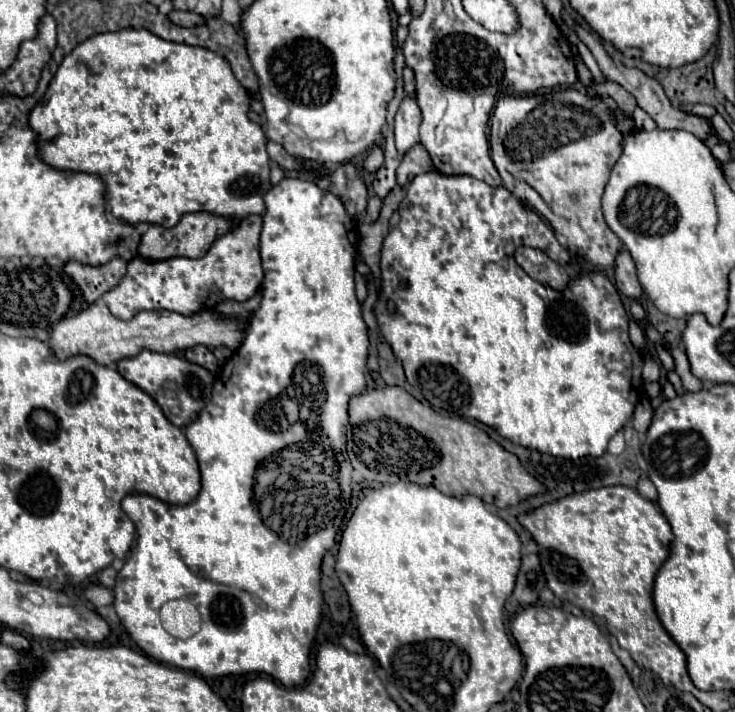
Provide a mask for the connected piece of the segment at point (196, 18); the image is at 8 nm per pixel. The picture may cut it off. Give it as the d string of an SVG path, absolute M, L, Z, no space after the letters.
M172 9L168 13L168 19L172 19L172 23L176 23L180 27L196 27L196 25L204 23L204 17L190 13L190 11L176 11L176 9Z

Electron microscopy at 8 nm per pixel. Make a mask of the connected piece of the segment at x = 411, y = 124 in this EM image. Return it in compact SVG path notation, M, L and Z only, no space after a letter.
M404 97L394 121L394 143L400 157L404 157L418 143L420 123L422 123L422 115L416 105L416 99Z

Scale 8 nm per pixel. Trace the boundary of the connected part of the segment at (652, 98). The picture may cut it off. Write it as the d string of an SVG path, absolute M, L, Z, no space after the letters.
M576 25L576 33L578 33L578 37L582 39L582 43L590 49L590 53L594 55L594 59L596 59L598 67L602 69L604 77L606 77L606 79L610 79L610 81L620 83L626 91L630 91L630 93L636 97L638 107L642 107L642 109L644 109L644 111L646 111L646 113L648 113L648 115L656 121L656 125L658 125L660 129L684 129L684 131L688 131L688 133L696 135L698 139L704 139L704 141L710 137L712 127L710 127L710 121L708 121L708 119L696 117L696 115L692 115L692 113L688 113L688 111L682 111L682 109L674 109L674 107L670 105L668 97L664 95L662 85L660 85L656 79L652 79L652 77L644 75L640 69L636 69L636 67L616 65L616 63L614 63L614 59L606 53L606 49L604 49L604 45L602 45L600 37L598 37L594 31L588 31L588 29L584 29L584 27Z

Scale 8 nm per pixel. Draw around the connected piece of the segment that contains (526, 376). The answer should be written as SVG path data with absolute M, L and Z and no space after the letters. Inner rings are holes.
M430 171L416 175L414 181L406 189L406 199L400 205L400 223L388 233L382 245L382 259L380 259L380 269L382 269L382 297L380 305L374 307L374 315L378 319L380 333L386 337L386 341L392 345L392 351L396 357L402 359L406 379L412 387L418 387L426 401L446 413L454 413L458 417L470 417L476 419L492 429L498 431L500 437L510 439L516 445L536 449L540 453L548 453L554 457L568 457L568 459L578 459L578 457L600 457L606 451L606 445L610 437L620 431L634 413L636 403L644 395L644 381L642 381L642 365L644 359L640 351L632 345L630 333L628 333L628 323L630 317L620 301L620 295L616 287L600 273L588 271L574 279L564 291L554 291L548 285L542 285L528 277L524 269L514 261L514 251L522 245L542 249L550 259L556 263L568 263L570 255L568 251L558 243L554 237L554 231L536 215L536 211L528 205L524 205L520 199L516 199L508 189L504 187L490 187L484 181L478 181L468 175L458 175L458 177L446 177L442 173ZM386 301L394 303L394 313L388 309Z

